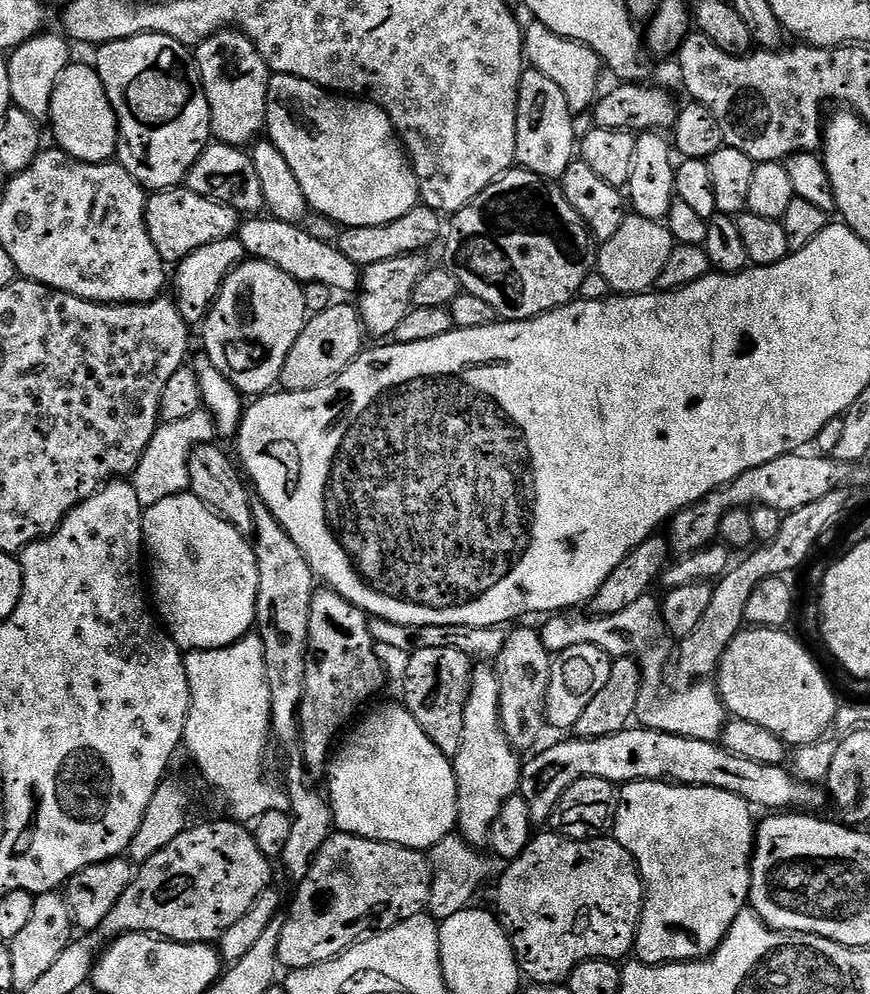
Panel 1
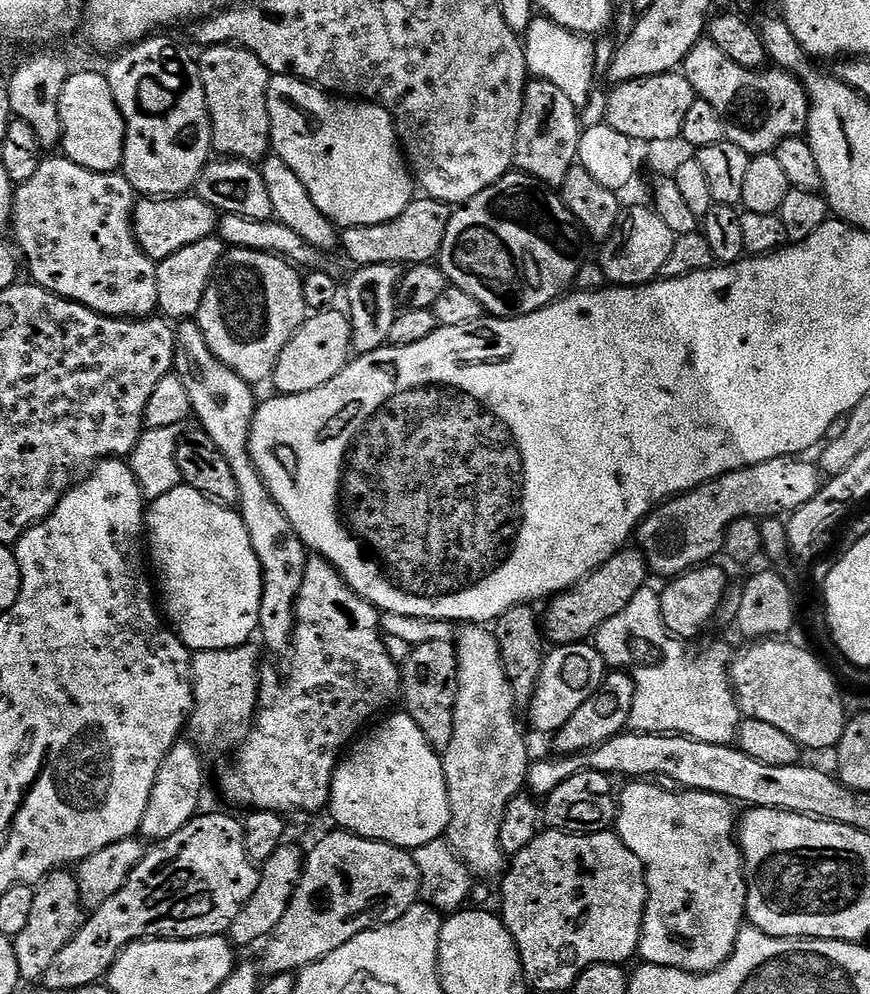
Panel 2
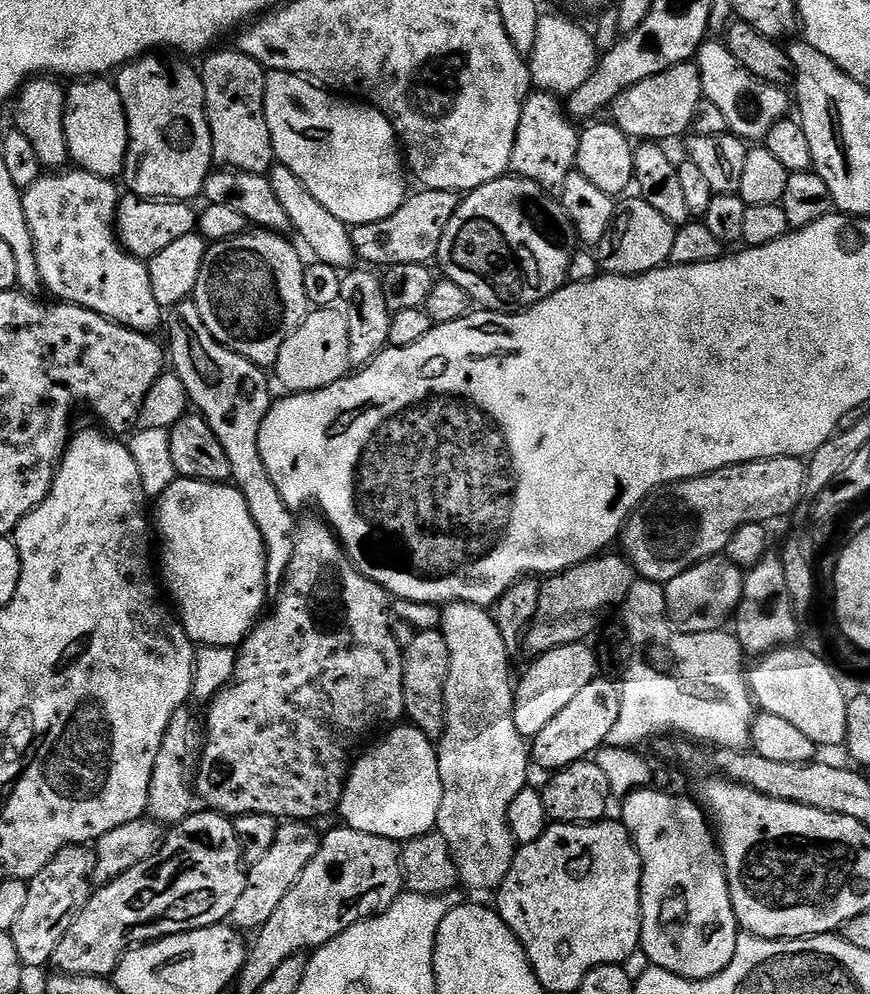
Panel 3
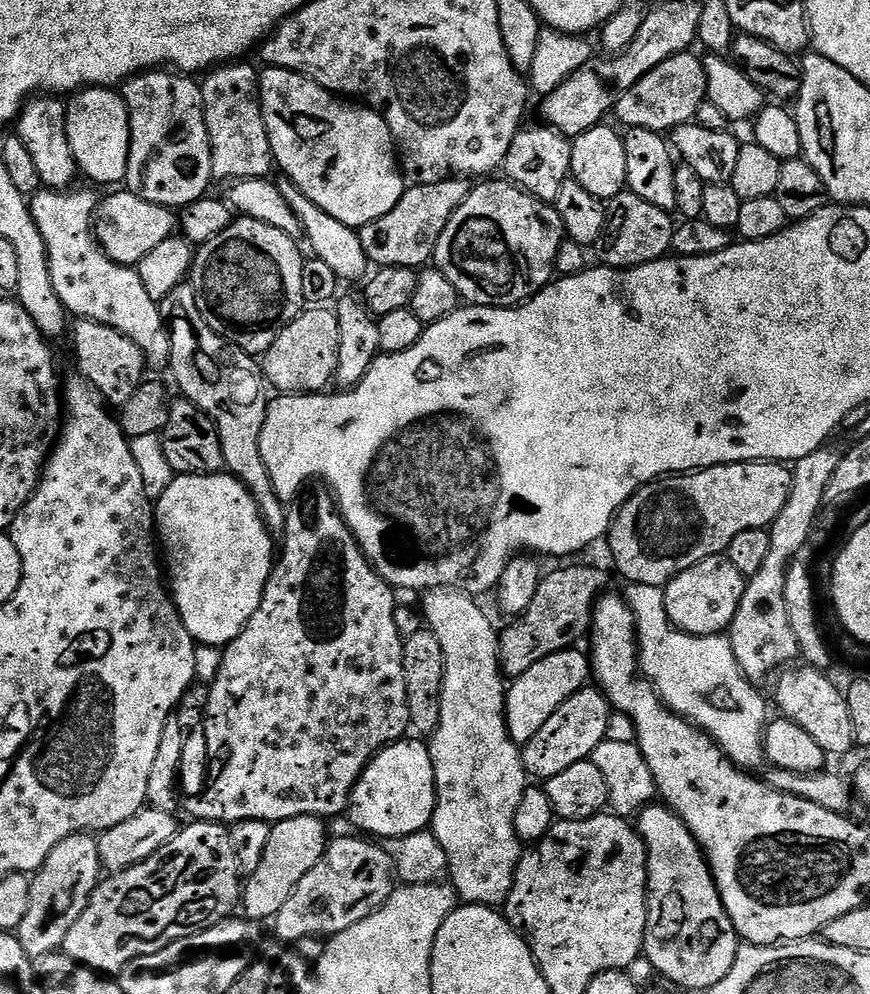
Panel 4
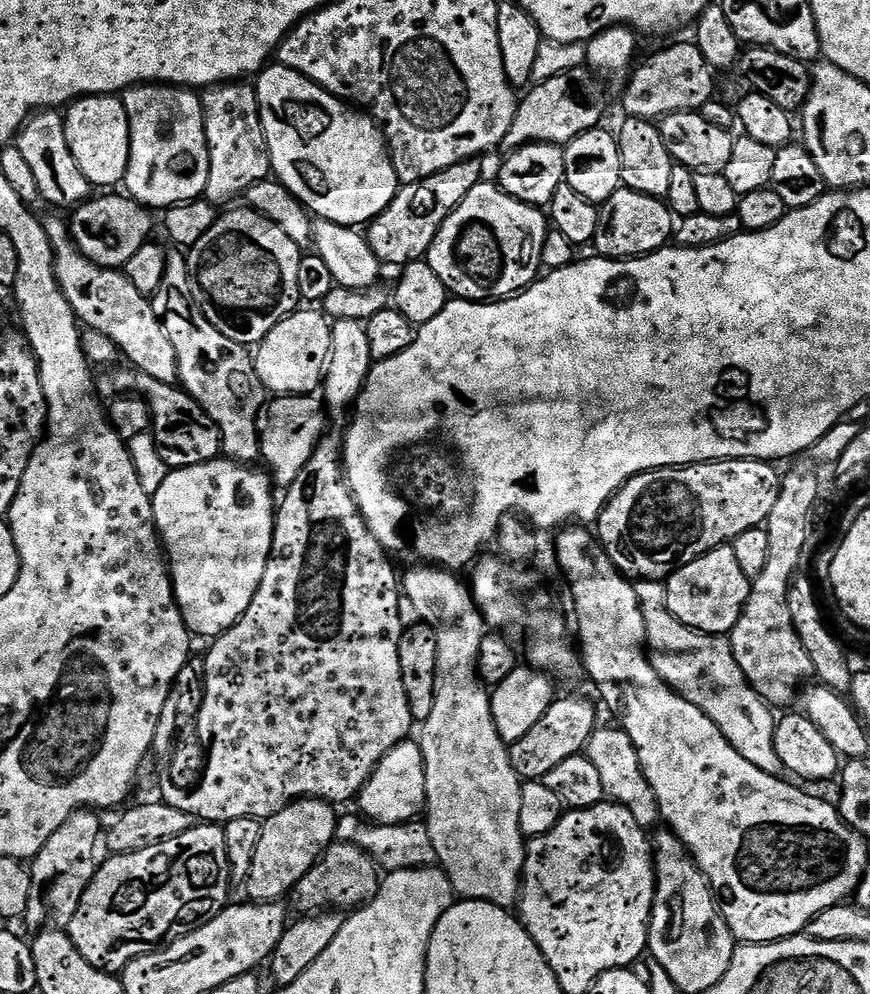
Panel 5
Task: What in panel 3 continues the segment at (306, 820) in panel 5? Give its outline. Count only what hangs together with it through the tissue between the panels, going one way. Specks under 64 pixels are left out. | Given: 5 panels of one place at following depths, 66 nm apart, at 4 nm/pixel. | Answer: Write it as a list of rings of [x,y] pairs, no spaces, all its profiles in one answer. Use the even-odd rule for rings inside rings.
[[[284,822],[277,827],[274,846],[270,846],[270,850],[266,850],[266,854],[262,854],[262,858],[258,858],[258,862],[247,869],[248,885],[246,890],[242,890],[242,898],[238,898],[229,916],[234,928],[254,932],[270,920],[282,898],[290,894],[294,882],[298,882],[302,870],[306,870],[320,848],[321,837],[318,832],[316,836],[312,828],[315,827],[308,822]]]

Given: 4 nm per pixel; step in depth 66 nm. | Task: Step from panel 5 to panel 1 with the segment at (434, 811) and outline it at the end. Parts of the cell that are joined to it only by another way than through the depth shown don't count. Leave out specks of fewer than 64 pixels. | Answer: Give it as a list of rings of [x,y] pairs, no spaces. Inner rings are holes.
[[[477,667],[472,674],[472,685],[464,711],[462,746],[452,760],[452,769],[456,775],[456,805],[458,806],[456,822],[459,835],[463,836],[465,842],[473,846],[488,844],[488,835],[494,826],[494,818],[498,818],[498,810],[502,810],[502,802],[519,793],[521,767],[521,757],[506,738],[504,727],[500,724],[500,687],[495,667]]]

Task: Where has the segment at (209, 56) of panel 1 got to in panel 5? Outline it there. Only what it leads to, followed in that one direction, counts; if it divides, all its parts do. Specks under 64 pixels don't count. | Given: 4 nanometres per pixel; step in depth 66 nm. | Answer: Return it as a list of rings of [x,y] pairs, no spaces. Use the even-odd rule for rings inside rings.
[[[248,82],[215,85],[203,93],[204,129],[210,154],[210,174],[206,178],[203,199],[213,206],[231,205],[258,182],[269,179],[272,159],[262,130],[258,94]]]

